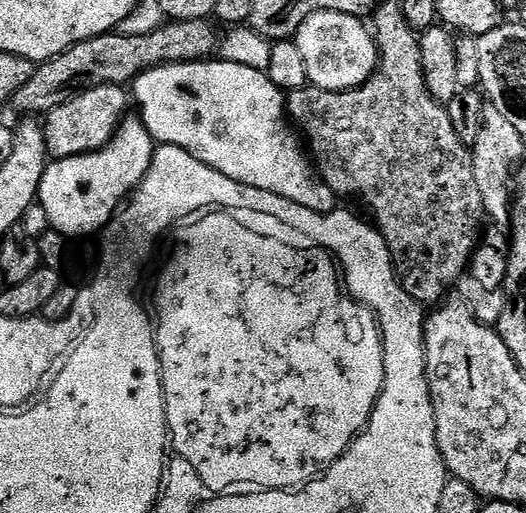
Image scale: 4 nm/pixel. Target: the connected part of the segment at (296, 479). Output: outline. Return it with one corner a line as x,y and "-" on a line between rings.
205,212
196,220
190,221
189,226
177,238
174,244
174,254
165,262
165,267
161,270
161,275
157,278
157,318
155,314
155,339
157,356
161,365
161,387
165,393
165,419
169,425
169,436
171,439
171,450
186,465
191,466
195,471
199,472
199,476
203,480
206,491
212,492
214,495
220,496
226,492
232,491
234,488
256,488
257,490
295,490
306,486
308,482
312,482
314,478
324,475
329,467
335,464
335,460
339,460
345,455
345,451
349,449
349,445
357,439
357,435
369,425
369,417
375,408
375,404
381,395
381,389
385,383
385,365
383,364
383,348
381,347
381,327
377,324
377,319
372,310
368,310
366,306
362,306
360,302
354,300
343,289
342,279
339,277
338,267
335,265
334,259
328,253
322,252
317,248
309,248
313,250
300,250
297,246
288,246
285,242
280,242
277,238
268,238
265,234
256,234
253,230
248,230
241,222
236,222
234,215
229,212

